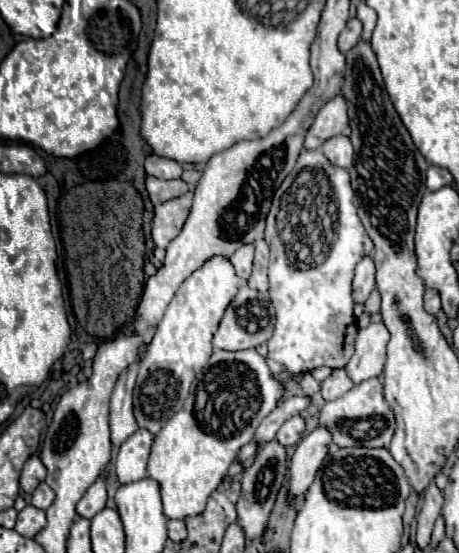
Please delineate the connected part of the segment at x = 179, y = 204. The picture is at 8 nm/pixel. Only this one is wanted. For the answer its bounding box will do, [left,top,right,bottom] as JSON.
[152,191,192,247]

